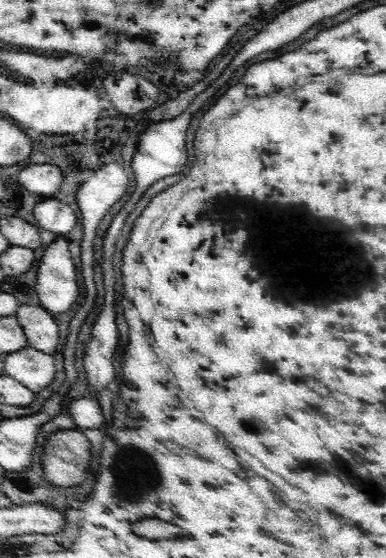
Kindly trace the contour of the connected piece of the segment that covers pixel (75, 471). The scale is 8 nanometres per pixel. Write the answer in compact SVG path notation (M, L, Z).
M79 429L49 435L41 457L41 478L57 488L75 488L87 477L91 444Z

